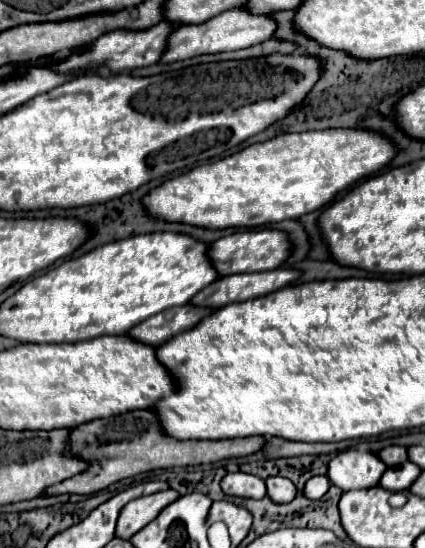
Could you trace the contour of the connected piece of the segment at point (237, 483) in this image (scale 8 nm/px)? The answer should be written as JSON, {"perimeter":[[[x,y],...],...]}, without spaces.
{"perimeter":[[[233,472],[221,480],[221,488],[225,494],[241,496],[241,498],[263,498],[267,494],[265,482],[253,474]]]}

